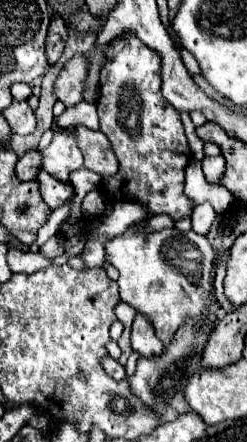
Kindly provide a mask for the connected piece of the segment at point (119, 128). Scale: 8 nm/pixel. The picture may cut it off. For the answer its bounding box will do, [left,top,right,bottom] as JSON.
[97,36,195,222]

